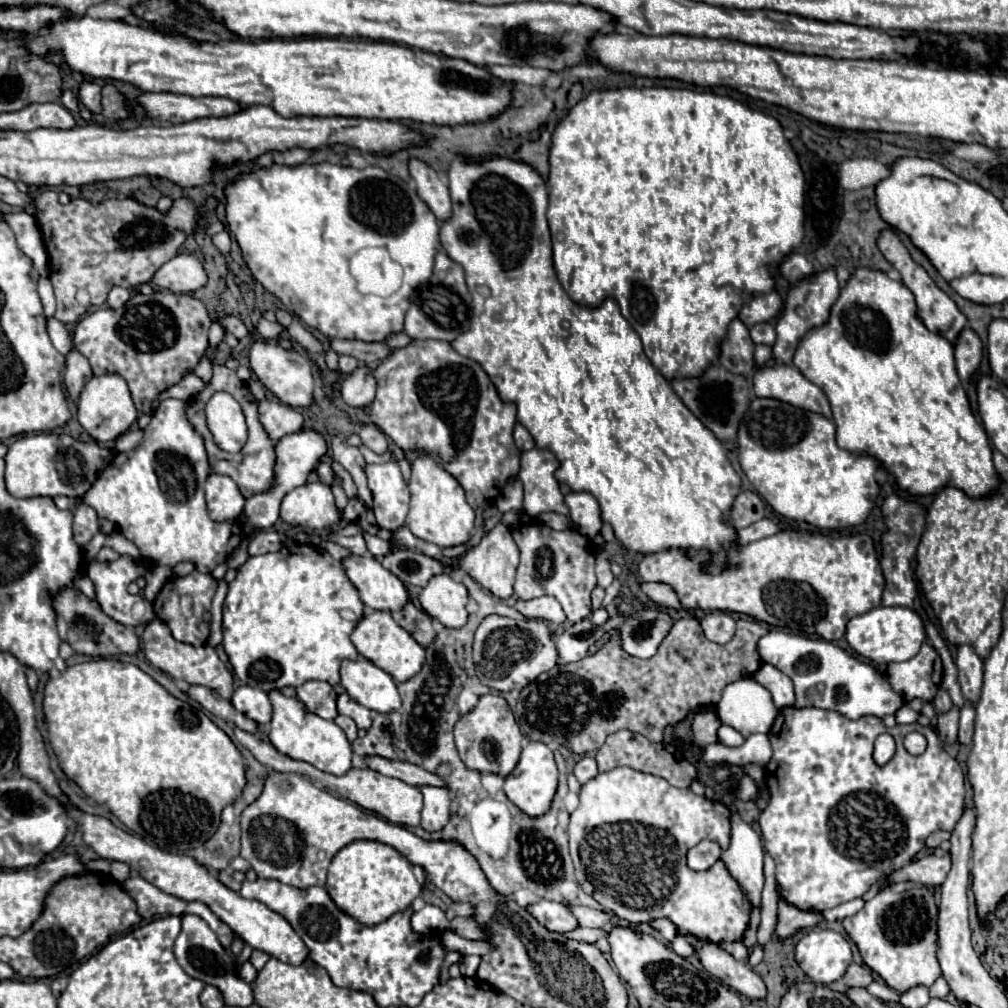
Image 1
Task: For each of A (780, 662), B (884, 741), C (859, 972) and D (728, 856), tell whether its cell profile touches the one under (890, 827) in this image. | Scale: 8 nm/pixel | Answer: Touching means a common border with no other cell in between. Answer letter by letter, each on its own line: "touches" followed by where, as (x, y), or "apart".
A: touches (837, 712)
B: touches (893, 753)
C: apart
D: touches (762, 843)

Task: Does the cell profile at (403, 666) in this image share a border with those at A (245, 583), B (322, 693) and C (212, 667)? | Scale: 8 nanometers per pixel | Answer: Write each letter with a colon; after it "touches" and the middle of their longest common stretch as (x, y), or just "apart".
A: touches (353, 631)
B: apart
C: apart

